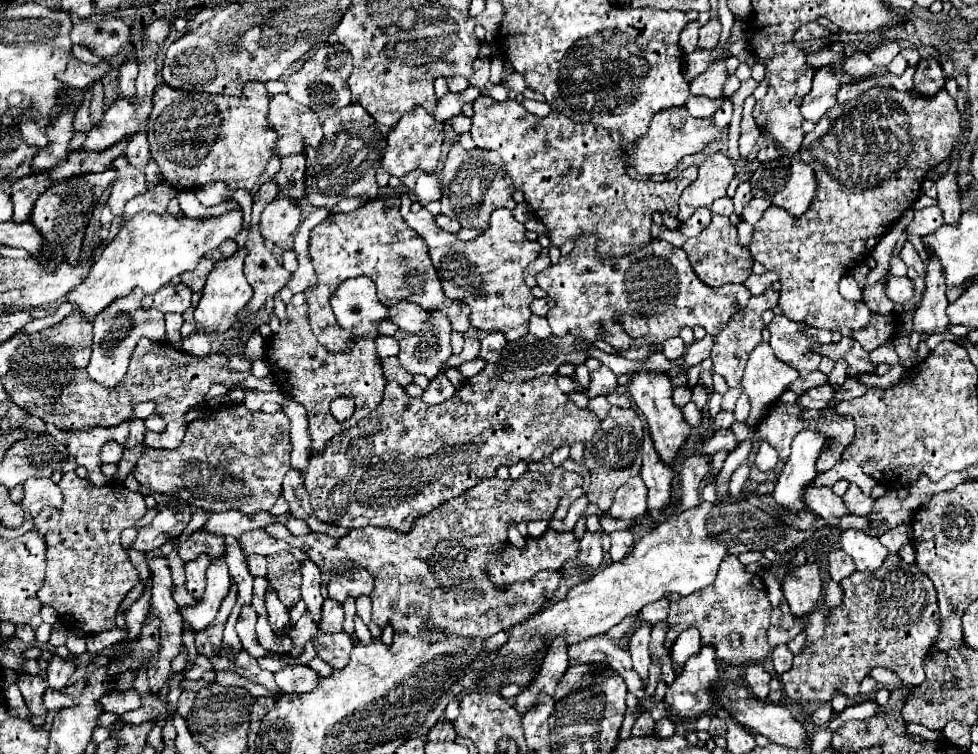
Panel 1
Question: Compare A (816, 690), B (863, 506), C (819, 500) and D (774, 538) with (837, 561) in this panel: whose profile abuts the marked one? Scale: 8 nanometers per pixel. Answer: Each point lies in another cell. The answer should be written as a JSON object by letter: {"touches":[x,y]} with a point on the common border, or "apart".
{"A":{"touches":[848,576]},"B":"apart","C":"apart","D":"apart"}

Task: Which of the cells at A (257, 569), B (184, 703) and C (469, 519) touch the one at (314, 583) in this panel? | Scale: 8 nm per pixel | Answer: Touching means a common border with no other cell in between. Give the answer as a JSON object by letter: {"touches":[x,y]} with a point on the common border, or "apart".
{"A":"apart","B":"apart","C":{"touches":[317,565]}}

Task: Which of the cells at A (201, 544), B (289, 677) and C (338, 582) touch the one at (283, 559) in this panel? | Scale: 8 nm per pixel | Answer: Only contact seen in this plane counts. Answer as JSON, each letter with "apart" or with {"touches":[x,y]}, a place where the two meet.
{"A":"apart","B":"apart","C":"apart"}

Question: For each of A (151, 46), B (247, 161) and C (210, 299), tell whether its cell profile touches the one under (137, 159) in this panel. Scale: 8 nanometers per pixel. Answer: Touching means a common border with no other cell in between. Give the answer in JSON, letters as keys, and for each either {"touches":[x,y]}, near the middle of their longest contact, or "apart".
{"A":{"touches":[135,133]},"B":{"touches":[149,143]},"C":"apart"}

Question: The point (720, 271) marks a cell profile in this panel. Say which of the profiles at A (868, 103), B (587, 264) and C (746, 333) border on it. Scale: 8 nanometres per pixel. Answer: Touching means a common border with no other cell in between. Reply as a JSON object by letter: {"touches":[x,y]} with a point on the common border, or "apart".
{"A":{"touches":[751,253]},"B":{"touches":[701,280]},"C":"apart"}

